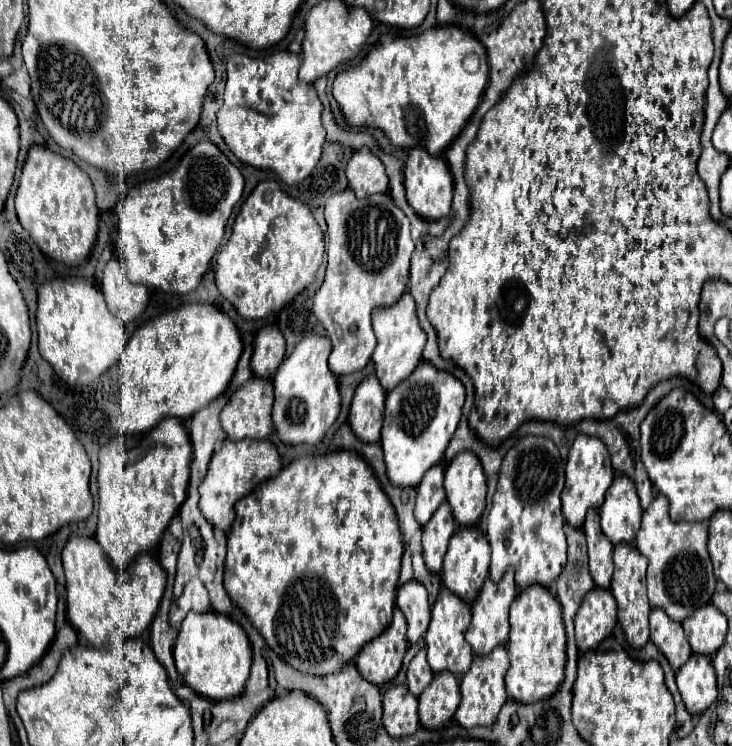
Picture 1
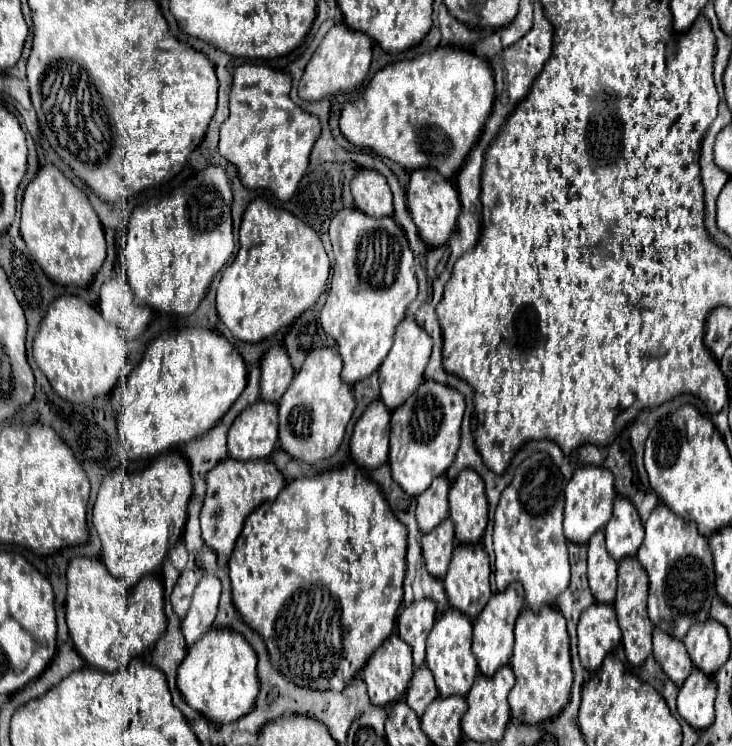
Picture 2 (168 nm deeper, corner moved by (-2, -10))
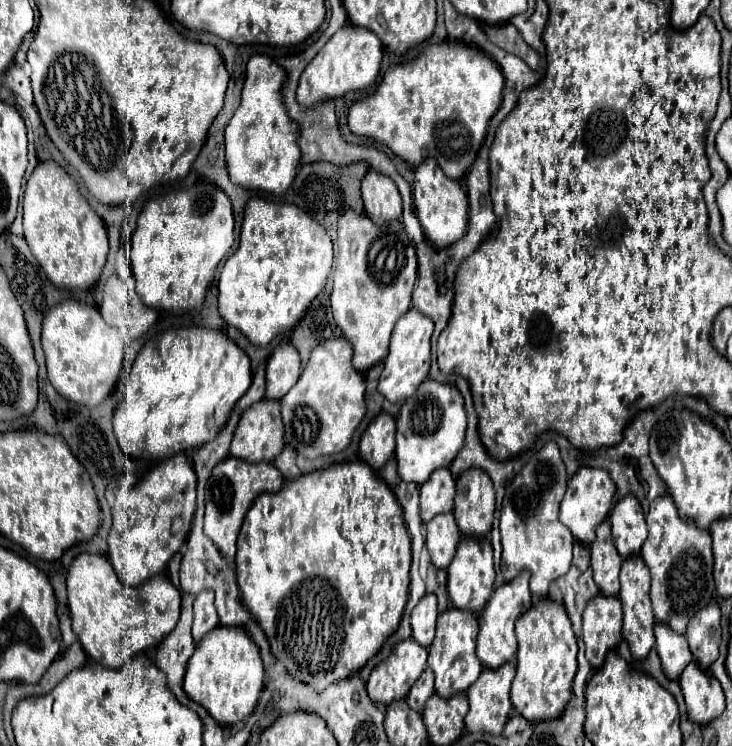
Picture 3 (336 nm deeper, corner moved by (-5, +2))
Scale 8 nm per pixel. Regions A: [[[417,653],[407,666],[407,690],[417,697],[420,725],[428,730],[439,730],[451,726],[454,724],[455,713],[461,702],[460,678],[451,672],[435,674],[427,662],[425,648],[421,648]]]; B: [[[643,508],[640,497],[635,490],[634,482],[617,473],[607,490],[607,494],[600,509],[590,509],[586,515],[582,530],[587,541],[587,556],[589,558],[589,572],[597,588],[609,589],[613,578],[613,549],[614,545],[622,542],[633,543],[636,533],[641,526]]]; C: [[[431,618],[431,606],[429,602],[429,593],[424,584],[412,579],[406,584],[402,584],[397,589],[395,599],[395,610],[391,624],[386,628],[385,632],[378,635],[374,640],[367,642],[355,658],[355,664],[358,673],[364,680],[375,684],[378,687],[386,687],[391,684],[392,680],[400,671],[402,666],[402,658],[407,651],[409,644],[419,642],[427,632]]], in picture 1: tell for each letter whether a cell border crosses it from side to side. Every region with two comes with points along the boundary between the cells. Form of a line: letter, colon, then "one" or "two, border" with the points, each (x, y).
A: two, border (435, 674), (426, 686), (417, 697)
B: two, border (599, 509), (598, 515), (602, 533), (613, 545)
C: two, border (395, 607), (400, 610), (405, 618), (406, 636), (409, 643)

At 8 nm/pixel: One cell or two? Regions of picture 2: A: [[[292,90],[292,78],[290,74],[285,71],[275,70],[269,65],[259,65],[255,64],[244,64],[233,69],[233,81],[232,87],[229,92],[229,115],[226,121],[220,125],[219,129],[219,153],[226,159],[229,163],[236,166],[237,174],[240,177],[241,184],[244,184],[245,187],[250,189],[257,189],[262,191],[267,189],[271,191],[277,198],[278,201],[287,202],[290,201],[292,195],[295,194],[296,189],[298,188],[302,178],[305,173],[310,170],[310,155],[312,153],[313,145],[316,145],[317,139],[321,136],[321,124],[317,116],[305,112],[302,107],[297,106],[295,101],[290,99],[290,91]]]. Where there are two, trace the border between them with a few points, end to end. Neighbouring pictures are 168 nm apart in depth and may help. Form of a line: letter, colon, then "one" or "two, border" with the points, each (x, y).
A: one

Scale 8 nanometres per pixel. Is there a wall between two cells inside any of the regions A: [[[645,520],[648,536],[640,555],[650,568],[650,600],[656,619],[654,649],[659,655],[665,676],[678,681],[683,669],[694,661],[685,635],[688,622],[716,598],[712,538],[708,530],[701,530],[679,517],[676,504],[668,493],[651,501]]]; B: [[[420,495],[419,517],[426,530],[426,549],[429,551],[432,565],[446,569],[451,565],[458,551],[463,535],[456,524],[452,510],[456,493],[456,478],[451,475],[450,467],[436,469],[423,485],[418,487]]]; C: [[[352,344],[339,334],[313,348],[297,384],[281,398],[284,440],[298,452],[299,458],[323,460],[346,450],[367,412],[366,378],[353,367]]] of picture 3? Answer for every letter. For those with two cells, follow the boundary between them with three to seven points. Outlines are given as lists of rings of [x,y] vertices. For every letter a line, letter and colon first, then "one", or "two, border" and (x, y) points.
A: two, border (656, 622), (661, 621), (675, 631), (684, 634)
B: two, border (451, 512), (447, 511), (436, 514), (424, 524)
C: one

